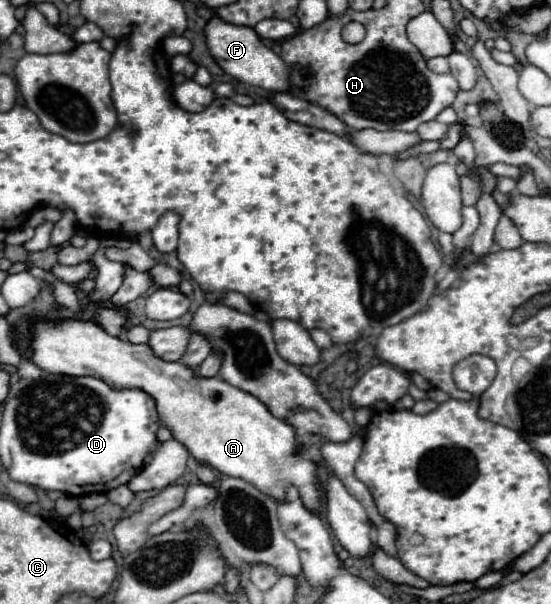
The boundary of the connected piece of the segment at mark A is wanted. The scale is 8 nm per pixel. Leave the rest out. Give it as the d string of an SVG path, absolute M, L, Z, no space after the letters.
M72 319L56 321L56 323L40 321L34 325L32 331L34 331L32 361L40 369L44 369L48 373L58 373L58 375L70 375L70 377L80 377L80 375L96 377L114 389L146 391L156 403L160 423L172 431L174 439L178 443L182 443L196 461L214 467L222 475L246 479L250 485L254 485L262 493L274 497L278 503L284 501L288 487L296 487L300 491L300 499L302 499L304 507L308 511L312 511L314 515L320 513L320 491L318 491L318 479L316 479L318 465L314 461L306 459L298 451L300 443L296 439L294 427L288 425L286 421L274 417L268 411L268 407L262 401L258 401L254 395L226 383L222 377L210 377L210 379L194 377L194 371L188 369L186 365L162 361L152 353L152 349L148 345L132 345L128 341L120 341L90 321L72 321Z

